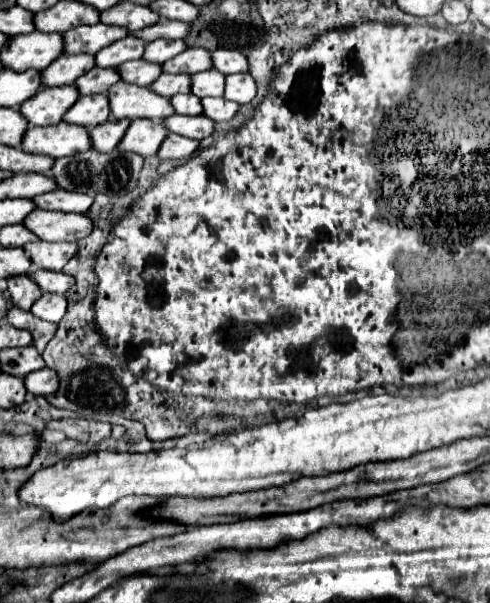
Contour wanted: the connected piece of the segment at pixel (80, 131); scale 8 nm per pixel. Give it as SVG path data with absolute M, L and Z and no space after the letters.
M58 123L50 127L28 127L22 139L22 151L34 155L48 155L52 159L76 155L90 149L90 135L84 127L72 123Z

